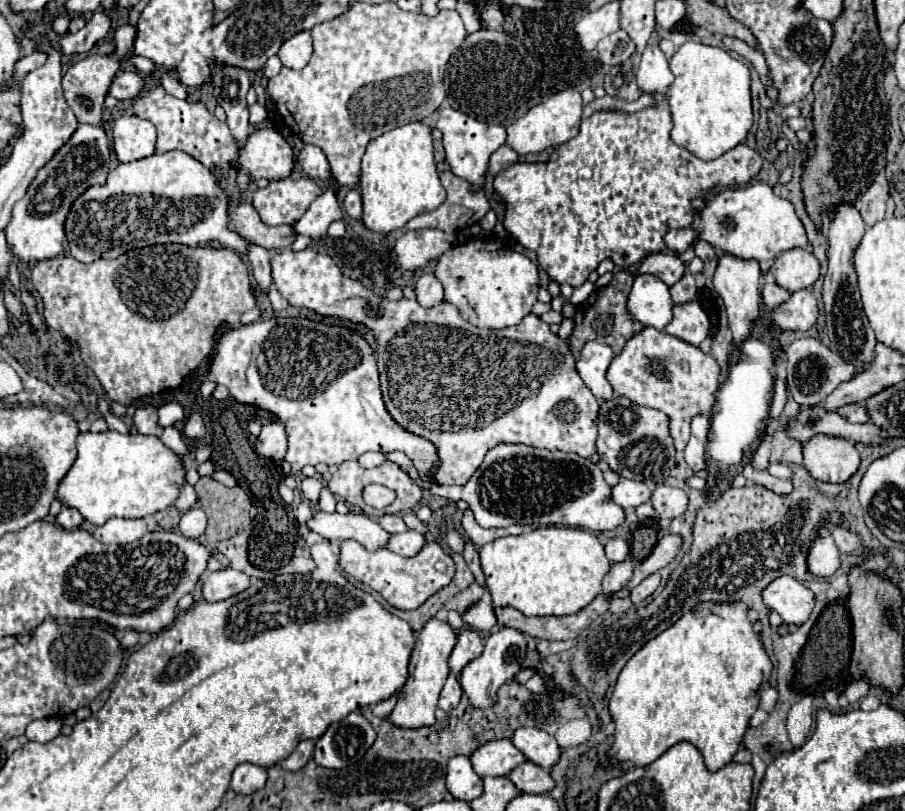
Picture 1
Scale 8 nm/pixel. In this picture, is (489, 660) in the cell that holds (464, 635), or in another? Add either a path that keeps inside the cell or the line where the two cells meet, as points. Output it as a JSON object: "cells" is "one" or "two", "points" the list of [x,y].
{"cells":"two","points":[[458,675],[461,673],[461,670],[463,670],[463,668],[467,666],[469,662],[471,662],[471,660],[478,658],[483,653],[485,636]]}

